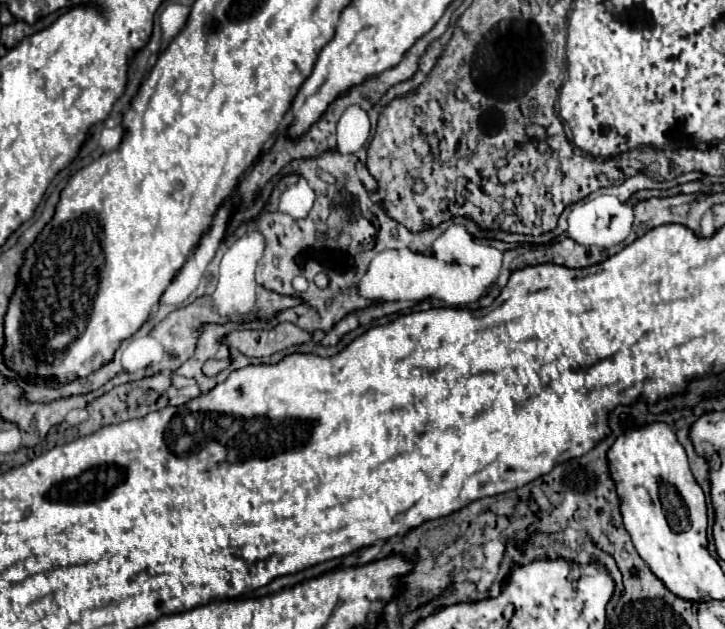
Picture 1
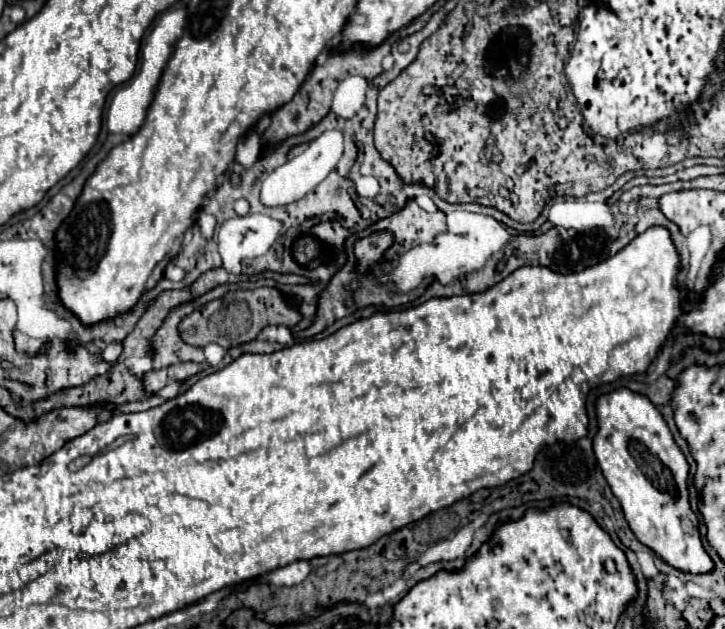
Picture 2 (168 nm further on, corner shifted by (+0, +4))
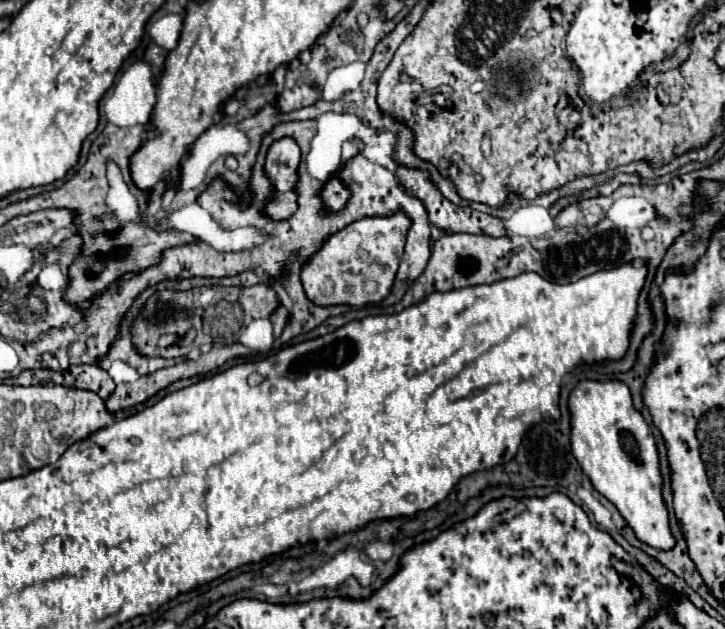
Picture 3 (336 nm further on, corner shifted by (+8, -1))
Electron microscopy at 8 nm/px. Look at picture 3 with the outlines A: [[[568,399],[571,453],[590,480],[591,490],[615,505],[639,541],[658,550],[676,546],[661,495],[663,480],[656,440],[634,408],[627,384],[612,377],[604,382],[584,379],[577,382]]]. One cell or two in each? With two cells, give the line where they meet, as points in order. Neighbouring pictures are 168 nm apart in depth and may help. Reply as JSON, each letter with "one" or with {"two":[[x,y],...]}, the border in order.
{"A":"one"}

